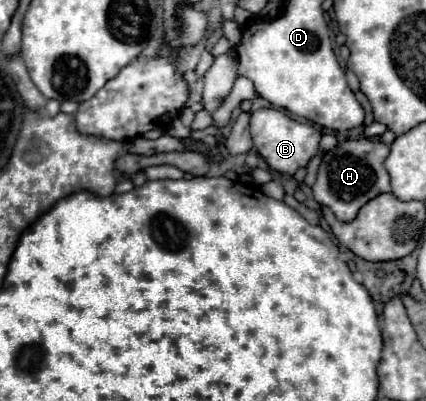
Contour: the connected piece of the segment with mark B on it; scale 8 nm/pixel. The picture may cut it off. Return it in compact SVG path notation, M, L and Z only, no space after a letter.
M257 109L251 113L251 139L257 149L257 153L269 163L271 169L283 171L283 173L295 173L297 169L305 167L311 157L319 151L321 131L311 123L299 123L291 117L287 117L279 109Z

